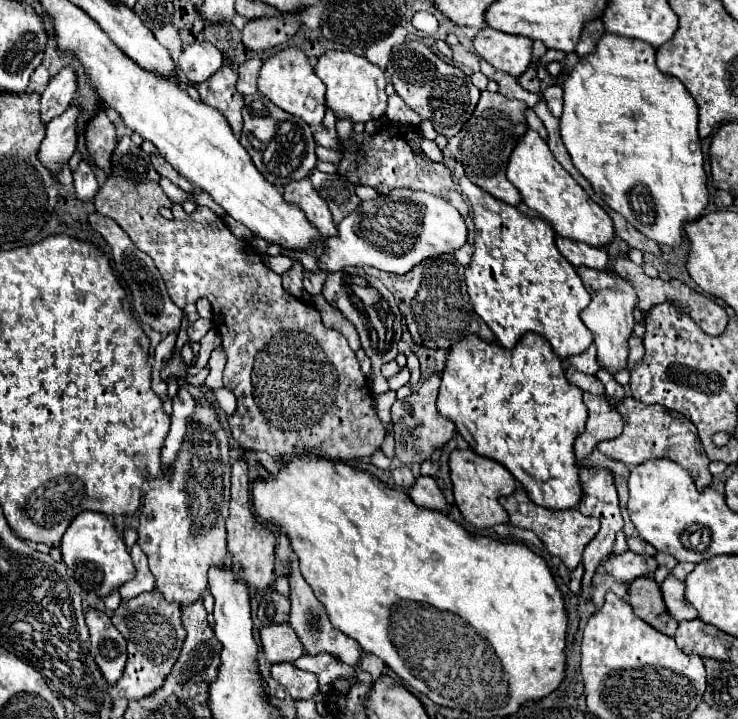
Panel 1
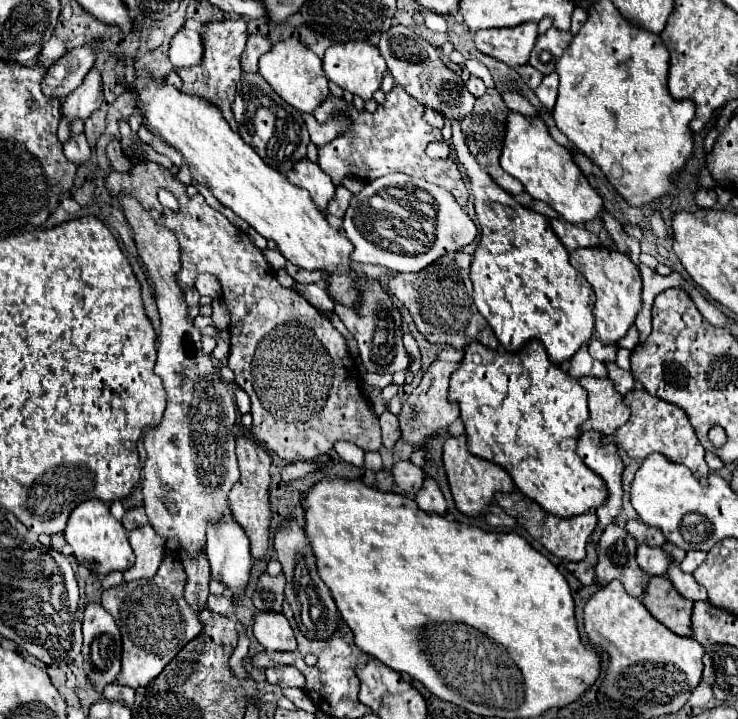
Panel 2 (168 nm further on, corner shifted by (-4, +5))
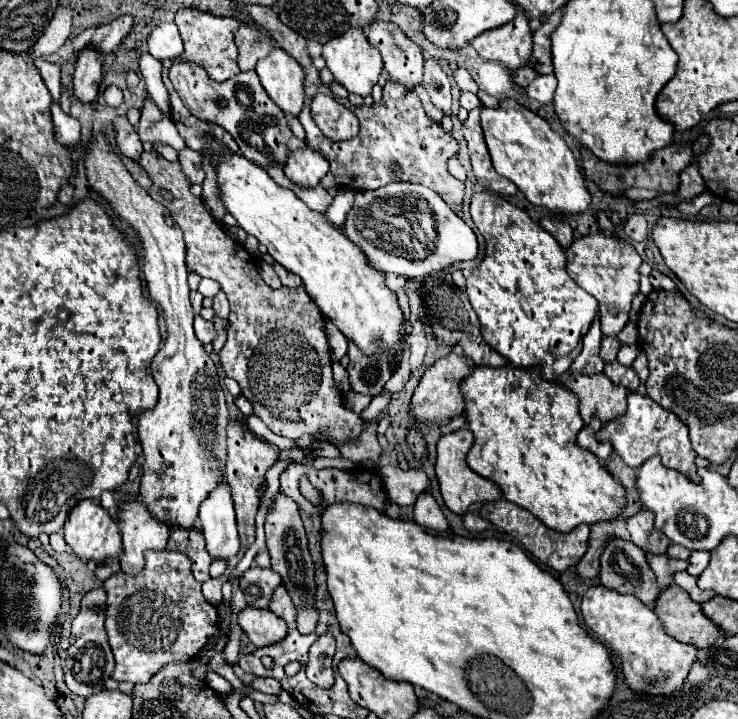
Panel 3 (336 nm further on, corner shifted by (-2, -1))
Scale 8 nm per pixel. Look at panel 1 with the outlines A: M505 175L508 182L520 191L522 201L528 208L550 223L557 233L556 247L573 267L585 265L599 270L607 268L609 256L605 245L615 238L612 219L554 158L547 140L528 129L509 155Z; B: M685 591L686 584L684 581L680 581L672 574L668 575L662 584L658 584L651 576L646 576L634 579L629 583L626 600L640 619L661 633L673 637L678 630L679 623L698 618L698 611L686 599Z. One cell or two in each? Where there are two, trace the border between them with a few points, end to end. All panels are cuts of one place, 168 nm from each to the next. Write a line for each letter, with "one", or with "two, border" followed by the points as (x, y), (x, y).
A: two, border (557, 236), (565, 236), (604, 248)
B: two, border (660, 584), (663, 603), (669, 614), (678, 623)

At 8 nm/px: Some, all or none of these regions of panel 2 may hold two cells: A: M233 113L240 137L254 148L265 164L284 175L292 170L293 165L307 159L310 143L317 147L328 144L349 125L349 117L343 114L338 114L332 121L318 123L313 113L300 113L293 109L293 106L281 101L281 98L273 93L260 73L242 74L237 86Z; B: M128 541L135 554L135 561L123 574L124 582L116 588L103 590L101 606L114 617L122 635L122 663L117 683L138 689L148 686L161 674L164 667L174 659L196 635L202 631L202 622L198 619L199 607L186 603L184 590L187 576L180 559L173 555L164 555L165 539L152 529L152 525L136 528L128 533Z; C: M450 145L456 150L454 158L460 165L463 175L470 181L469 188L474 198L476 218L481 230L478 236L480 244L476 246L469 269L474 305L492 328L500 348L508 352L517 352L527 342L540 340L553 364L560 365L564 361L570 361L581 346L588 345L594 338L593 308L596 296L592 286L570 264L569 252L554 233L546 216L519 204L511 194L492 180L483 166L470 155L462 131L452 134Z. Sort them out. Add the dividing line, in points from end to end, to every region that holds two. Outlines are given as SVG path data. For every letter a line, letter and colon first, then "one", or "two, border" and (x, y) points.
A: two, border (302, 113), (301, 116), (311, 142)
B: two, border (165, 555), (152, 577), (124, 582)
C: one

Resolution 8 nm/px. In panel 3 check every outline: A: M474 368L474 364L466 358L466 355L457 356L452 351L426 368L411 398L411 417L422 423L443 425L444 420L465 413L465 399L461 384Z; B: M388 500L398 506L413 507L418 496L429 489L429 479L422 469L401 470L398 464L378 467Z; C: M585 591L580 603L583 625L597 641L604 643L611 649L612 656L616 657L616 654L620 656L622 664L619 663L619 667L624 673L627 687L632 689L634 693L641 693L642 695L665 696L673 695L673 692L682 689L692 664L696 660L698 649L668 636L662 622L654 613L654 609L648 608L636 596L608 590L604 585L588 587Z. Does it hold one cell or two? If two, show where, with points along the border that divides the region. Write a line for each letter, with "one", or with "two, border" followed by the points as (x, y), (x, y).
A: one
B: one
C: one

